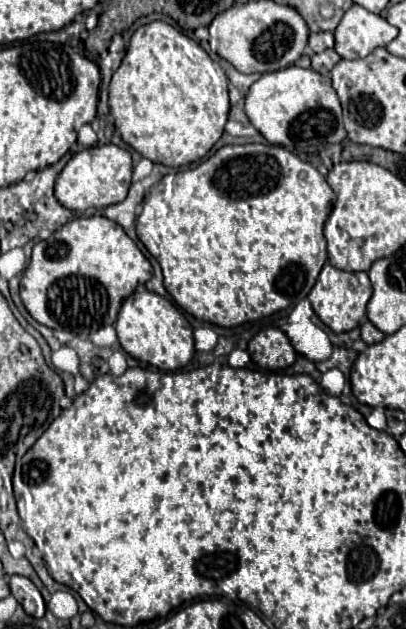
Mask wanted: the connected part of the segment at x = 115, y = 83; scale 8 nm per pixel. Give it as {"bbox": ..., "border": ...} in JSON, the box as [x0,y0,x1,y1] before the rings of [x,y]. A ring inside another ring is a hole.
{"bbox":[110,21,228,167],"border":[[[152,21],[134,31],[122,65],[110,81],[110,113],[122,139],[152,163],[182,167],[202,159],[222,137],[228,121],[228,79],[224,69],[190,37],[164,21]]]}

